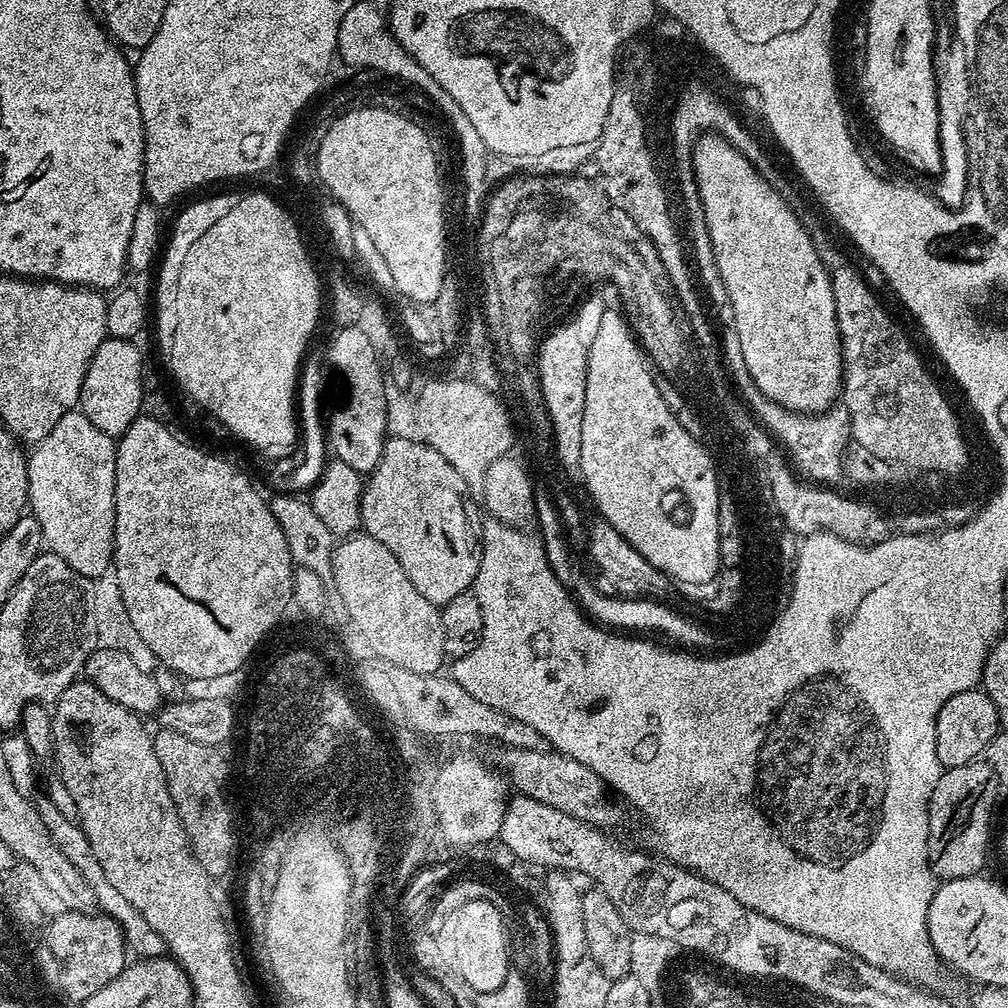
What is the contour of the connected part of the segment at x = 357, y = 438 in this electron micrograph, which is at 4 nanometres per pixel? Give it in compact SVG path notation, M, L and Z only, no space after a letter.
M344 326L339 329L340 333L332 340L328 348L327 363L336 367L338 375L344 379L344 388L348 393L344 396L344 405L326 420L326 444L331 455L337 460L346 462L346 466L354 466L362 474L370 474L378 466L378 462L384 453L384 441L389 435L387 428L387 406L386 406L386 376L385 369L374 354L373 344L366 334L357 326Z

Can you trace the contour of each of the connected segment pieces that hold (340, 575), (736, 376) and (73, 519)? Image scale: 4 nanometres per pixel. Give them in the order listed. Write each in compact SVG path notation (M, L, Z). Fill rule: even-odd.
M367 534L341 539L332 554L330 584L348 611L350 624L358 626L373 653L413 676L431 676L443 669L446 653L440 608L418 594L414 582L406 578L406 570L398 566L398 558L382 542Z
M728 326L724 333L719 333L719 351L722 353L723 366L730 377L731 387L736 396L746 405L757 423L765 429L777 445L782 449L793 473L802 481L819 486L836 486L844 475L844 454L852 440L852 421L843 406L833 406L826 412L801 414L790 412L786 406L766 398L758 390L754 378L750 378L750 370L746 370L746 362L742 358L742 342L738 342L735 327Z
M73 410L58 418L54 430L27 457L27 507L42 526L47 551L89 578L97 578L114 564L116 446L113 437L102 434L83 412Z

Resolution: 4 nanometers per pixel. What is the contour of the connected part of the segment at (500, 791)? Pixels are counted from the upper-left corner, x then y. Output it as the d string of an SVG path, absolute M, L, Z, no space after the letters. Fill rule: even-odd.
M470 753L453 755L446 769L446 774L436 783L437 821L443 827L443 833L454 848L470 847L472 844L487 844L500 835L500 826L504 817L504 807L510 799L510 785L503 775L491 772L482 761ZM488 804L488 820L484 820L482 806Z

